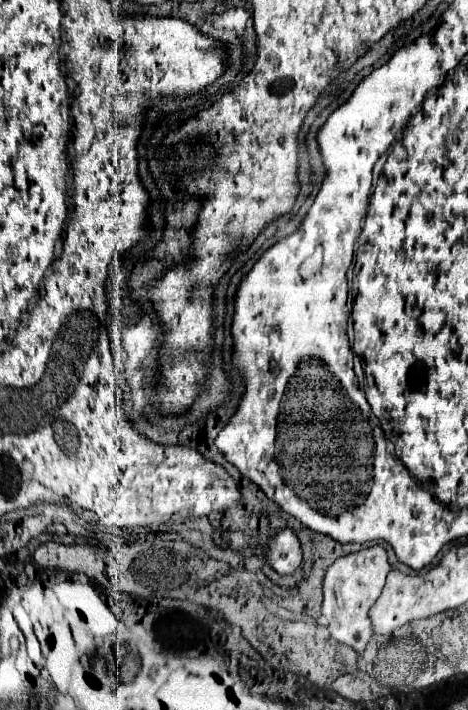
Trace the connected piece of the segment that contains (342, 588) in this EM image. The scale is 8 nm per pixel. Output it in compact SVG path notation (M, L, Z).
M371 546L359 552L347 554L347 558L339 558L335 560L335 564L329 566L329 572L325 574L325 580L323 580L321 612L335 640L355 648L357 652L361 652L367 646L369 638L373 636L367 612L371 604L379 598L389 570L391 566L387 560L387 550L383 546Z

